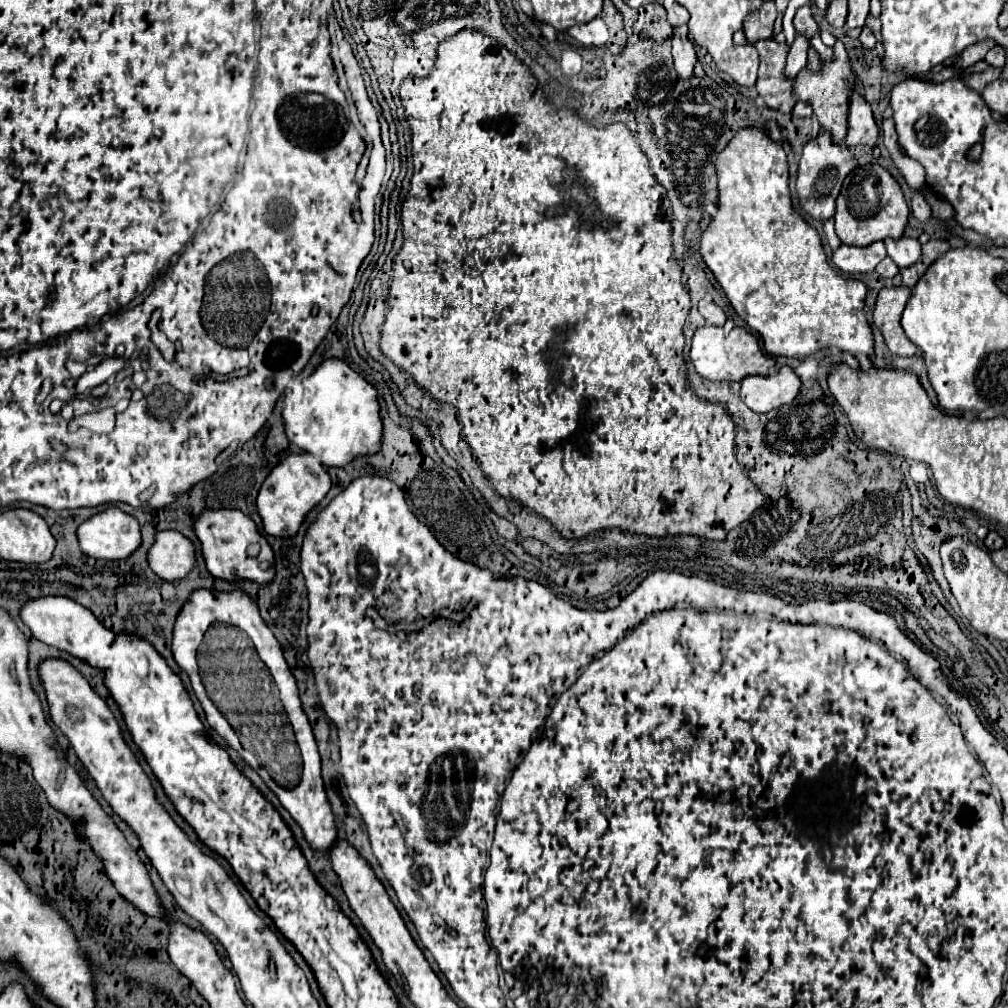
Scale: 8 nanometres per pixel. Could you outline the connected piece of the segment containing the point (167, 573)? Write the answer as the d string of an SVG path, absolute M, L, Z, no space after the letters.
M159 531L147 553L149 567L165 581L185 577L195 563L195 547L179 531Z

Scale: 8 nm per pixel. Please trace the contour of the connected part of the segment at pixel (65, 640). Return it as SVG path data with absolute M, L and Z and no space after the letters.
M47 595L25 601L25 605L19 609L19 617L23 623L31 629L33 637L53 645L61 651L71 653L73 657L79 657L87 661L93 667L105 669L107 667L107 645L109 645L109 631L97 621L97 617L77 601L63 597L63 595Z

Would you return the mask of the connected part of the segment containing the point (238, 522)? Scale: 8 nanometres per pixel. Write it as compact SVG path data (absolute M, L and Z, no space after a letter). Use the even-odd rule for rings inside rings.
M203 509L195 519L193 531L201 541L203 559L213 577L221 577L227 581L251 579L255 583L269 583L273 579L273 549L257 531L253 519L239 509Z

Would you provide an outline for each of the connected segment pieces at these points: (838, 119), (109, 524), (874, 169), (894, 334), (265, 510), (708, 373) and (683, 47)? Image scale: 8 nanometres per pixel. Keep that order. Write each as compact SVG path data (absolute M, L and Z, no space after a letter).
M837 40L833 45L833 61L823 65L821 73L811 73L809 69L801 69L801 73L793 79L793 97L799 101L807 101L813 107L813 117L821 123L821 133L831 133L833 143L841 143L845 139L845 121L847 121L847 99L849 89L855 87L853 75L851 75L851 63L847 57L846 47Z
M109 507L77 527L79 547L95 559L125 559L141 543L139 523L119 507Z
M867 163L853 169L845 179L843 189L837 197L837 211L833 219L835 219L837 237L841 239L843 245L867 247L887 237L891 239L903 237L907 217L909 217L909 207L899 183L879 163Z
M883 287L873 311L873 323L881 329L887 347L901 357L913 357L917 353L917 347L905 337L901 327L901 313L909 297L911 289L907 287Z
M309 451L292 453L283 457L263 481L257 495L257 511L263 519L263 529L273 537L293 537L305 515L329 493L331 479L323 467L323 457L317 457Z
M707 325L697 329L691 341L689 357L695 365L695 371L707 381L741 381L743 377L749 375L769 375L769 369L775 365L775 361L767 359L759 349L757 337L741 327L733 327L729 333L725 333L723 327L707 327Z
M685 25L677 27L673 33L673 61L675 61L675 71L681 79L693 77L693 67L697 63L697 55L695 55L693 43L687 39Z

